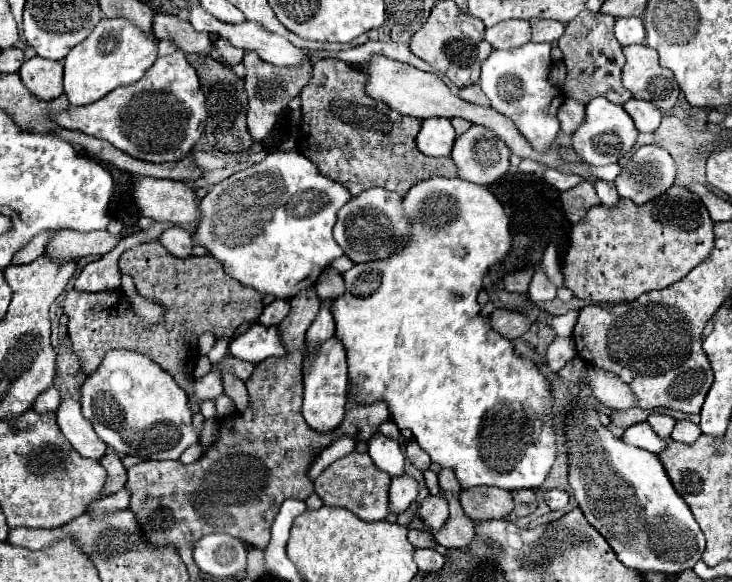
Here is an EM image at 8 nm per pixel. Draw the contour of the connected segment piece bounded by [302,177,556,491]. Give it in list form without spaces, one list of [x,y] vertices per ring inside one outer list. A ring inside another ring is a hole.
[[[432,177],[432,179],[420,181],[418,185],[414,185],[408,191],[402,207],[404,207],[404,215],[408,217],[408,221],[412,221],[410,243],[404,249],[400,249],[394,255],[390,255],[388,259],[358,263],[348,273],[344,273],[346,293],[340,295],[332,303],[332,315],[334,315],[334,321],[336,321],[336,337],[332,337],[330,341],[324,341],[314,351],[308,351],[306,347],[302,349],[302,355],[306,355],[304,357],[304,409],[302,409],[304,419],[316,431],[332,431],[332,429],[336,429],[340,425],[342,417],[344,417],[346,391],[348,391],[348,395],[352,395],[354,399],[358,399],[364,405],[374,403],[374,401],[386,401],[388,409],[390,409],[390,415],[392,415],[392,421],[400,429],[410,429],[414,433],[418,445],[430,455],[432,463],[442,467],[442,469],[452,469],[456,479],[460,481],[460,485],[464,489],[476,487],[476,485],[494,485],[494,487],[508,489],[508,491],[516,491],[516,489],[524,489],[524,487],[538,489],[544,483],[544,479],[548,477],[550,467],[552,467],[554,459],[556,459],[556,445],[554,445],[556,433],[552,429],[552,419],[546,417],[552,411],[550,383],[530,359],[520,359],[514,353],[512,343],[496,331],[493,331],[489,316],[481,313],[481,307],[477,302],[478,293],[482,289],[484,275],[488,273],[488,269],[492,265],[502,263],[508,257],[510,249],[512,249],[510,219],[504,213],[504,207],[500,205],[500,201],[486,187],[474,185],[474,183],[458,179],[458,177],[454,177],[454,179]]]

